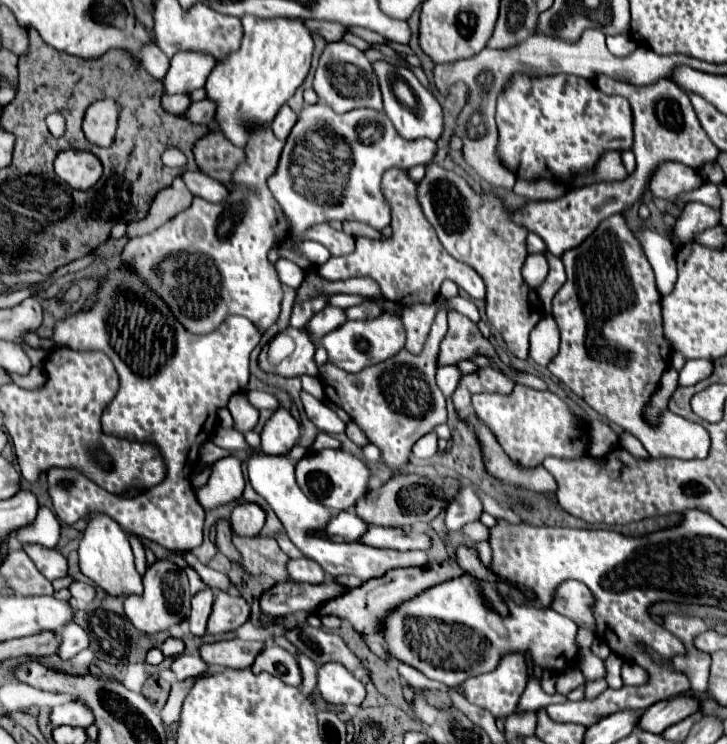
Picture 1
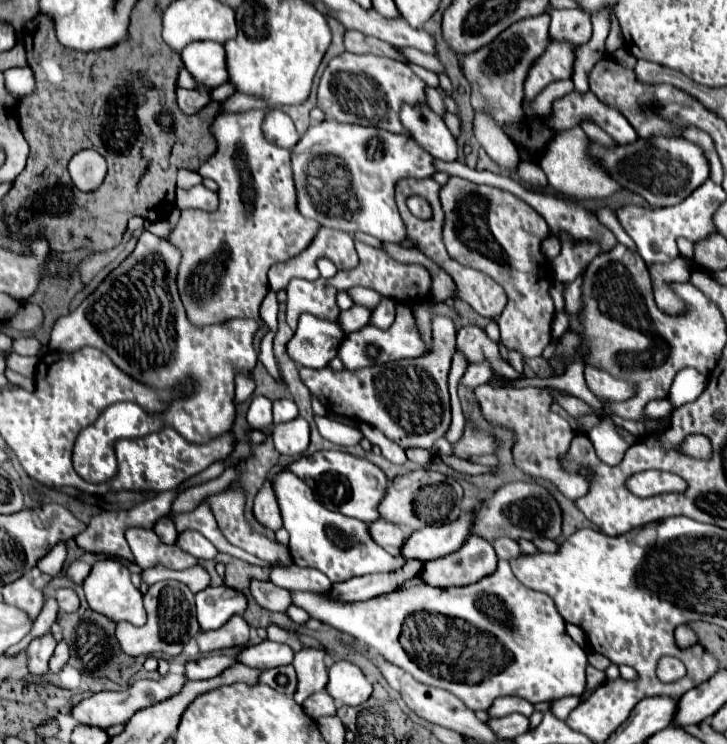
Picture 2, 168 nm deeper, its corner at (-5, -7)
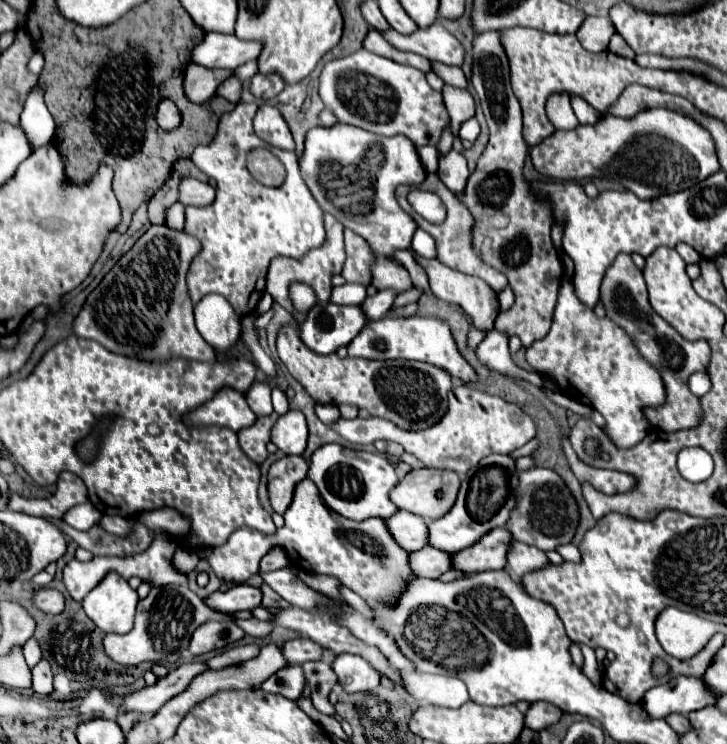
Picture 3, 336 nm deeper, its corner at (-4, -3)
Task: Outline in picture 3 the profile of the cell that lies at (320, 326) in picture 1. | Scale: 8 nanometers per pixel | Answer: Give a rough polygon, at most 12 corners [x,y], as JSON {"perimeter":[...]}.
{"perimeter":[[378,291],[360,305],[368,321],[388,313],[396,291]]}

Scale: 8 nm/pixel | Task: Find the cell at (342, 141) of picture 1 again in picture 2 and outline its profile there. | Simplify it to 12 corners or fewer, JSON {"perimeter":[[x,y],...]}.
{"perimeter":[[333,119],[291,149],[297,205],[323,227],[407,237],[395,205],[433,157]]}

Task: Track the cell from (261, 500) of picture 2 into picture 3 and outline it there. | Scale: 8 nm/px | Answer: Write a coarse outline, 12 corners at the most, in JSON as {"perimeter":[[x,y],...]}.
{"perimeter":[[286,455],[270,465],[268,497],[284,515],[308,461]]}

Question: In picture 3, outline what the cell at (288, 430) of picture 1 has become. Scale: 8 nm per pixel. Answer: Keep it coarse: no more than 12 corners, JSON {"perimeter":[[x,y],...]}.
{"perimeter":[[302,411],[284,413],[272,443],[286,455],[302,455],[308,427]]}

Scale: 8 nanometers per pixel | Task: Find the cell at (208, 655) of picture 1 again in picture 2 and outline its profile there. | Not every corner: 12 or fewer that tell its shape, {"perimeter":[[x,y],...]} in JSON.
{"perimeter":[[263,641],[243,649],[239,663],[265,671],[289,665],[289,645]]}

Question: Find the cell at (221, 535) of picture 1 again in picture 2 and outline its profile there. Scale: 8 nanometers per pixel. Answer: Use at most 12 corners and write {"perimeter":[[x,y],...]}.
{"perimeter":[[251,581],[253,599],[269,611],[285,611],[289,591]]}

